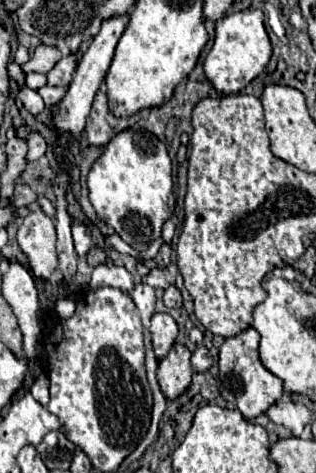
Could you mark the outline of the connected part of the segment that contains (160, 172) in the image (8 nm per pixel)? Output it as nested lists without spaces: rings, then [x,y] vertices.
[[[125,129],[119,135],[115,135],[103,149],[101,157],[93,163],[89,175],[87,175],[87,187],[89,187],[89,199],[91,205],[101,221],[105,221],[109,227],[115,229],[115,233],[127,241],[129,245],[141,245],[151,243],[157,237],[161,237],[163,223],[173,217],[175,209],[175,195],[173,195],[173,173],[171,173],[171,159],[167,155],[165,145],[147,131],[137,129]]]

